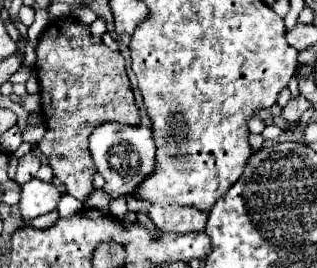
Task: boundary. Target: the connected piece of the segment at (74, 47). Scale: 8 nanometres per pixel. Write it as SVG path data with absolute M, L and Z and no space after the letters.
M62 23L60 27L48 25L46 31L42 33L40 43L36 47L36 69L42 95L42 115L46 123L44 155L48 157L54 175L64 183L66 193L74 195L84 203L84 197L88 197L88 193L92 191L92 177L96 173L96 167L88 157L88 133L92 131L92 125L98 125L100 121L120 121L126 125L140 123L132 87L124 69L124 57L118 51L108 49L100 41L100 37L92 37L86 25Z

